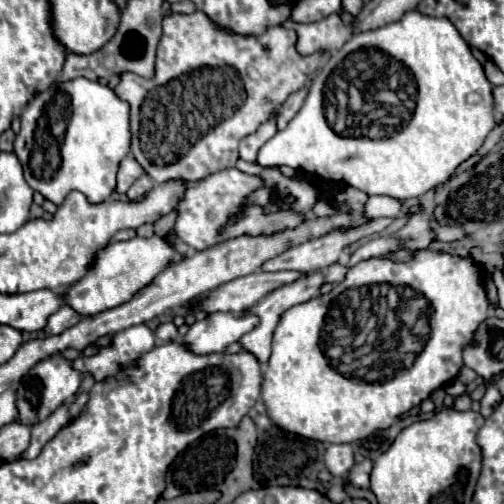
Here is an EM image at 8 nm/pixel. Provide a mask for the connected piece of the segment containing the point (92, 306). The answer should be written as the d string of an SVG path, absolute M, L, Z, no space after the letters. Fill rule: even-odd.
M136 236L126 242L110 242L100 252L96 252L96 260L88 266L88 272L76 284L62 288L60 296L82 318L92 316L128 302L140 288L148 286L172 260L174 248L166 238L160 236Z

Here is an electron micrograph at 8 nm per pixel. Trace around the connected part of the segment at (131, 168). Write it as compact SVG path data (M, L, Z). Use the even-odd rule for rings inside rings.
M128 154L128 156L122 160L120 170L118 170L118 178L120 178L120 180L118 180L118 184L116 184L116 192L126 194L128 188L132 186L132 182L134 182L142 172L144 172L142 166L134 160L132 154Z

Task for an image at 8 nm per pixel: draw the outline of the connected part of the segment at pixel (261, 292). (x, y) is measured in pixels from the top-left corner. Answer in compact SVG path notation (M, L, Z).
M284 270L284 272L254 272L236 280L230 280L228 284L218 286L216 290L208 292L200 300L200 308L206 312L232 312L238 314L244 308L250 308L260 298L270 294L272 290L290 284L298 278L302 278L302 272L296 270Z

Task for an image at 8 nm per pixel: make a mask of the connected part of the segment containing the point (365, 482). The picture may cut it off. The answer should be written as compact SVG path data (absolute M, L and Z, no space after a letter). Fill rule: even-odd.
M364 458L360 464L356 464L356 466L348 472L346 480L348 480L352 486L368 488L368 486L370 486L370 472L372 472L372 460Z

